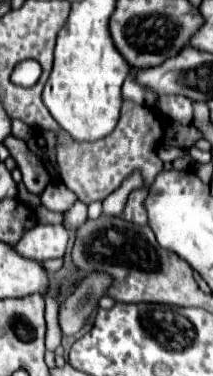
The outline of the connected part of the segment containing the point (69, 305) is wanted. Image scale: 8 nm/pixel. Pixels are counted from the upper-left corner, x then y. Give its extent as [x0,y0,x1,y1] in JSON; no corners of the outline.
[59,273,111,335]

